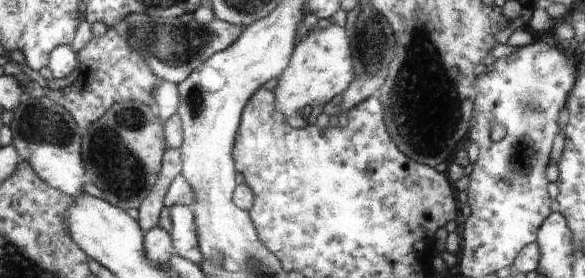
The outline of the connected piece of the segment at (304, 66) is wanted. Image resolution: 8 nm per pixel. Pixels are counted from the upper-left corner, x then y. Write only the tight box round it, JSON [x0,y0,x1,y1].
[273,21,356,117]

